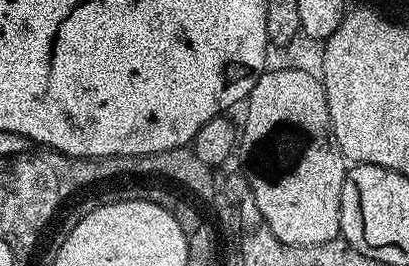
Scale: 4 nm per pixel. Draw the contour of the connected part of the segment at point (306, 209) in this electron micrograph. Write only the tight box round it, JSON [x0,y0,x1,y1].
[240,66,348,246]

